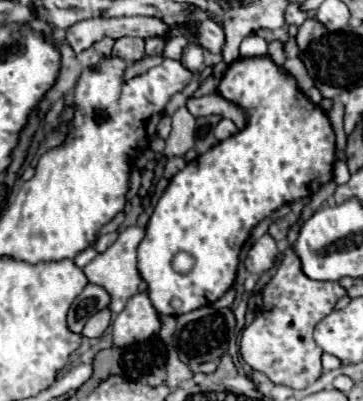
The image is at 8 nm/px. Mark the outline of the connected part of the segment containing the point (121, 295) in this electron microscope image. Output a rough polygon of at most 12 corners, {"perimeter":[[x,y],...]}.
{"perimeter":[[141,226],[123,228],[83,268],[111,296],[113,314],[137,294]]}

